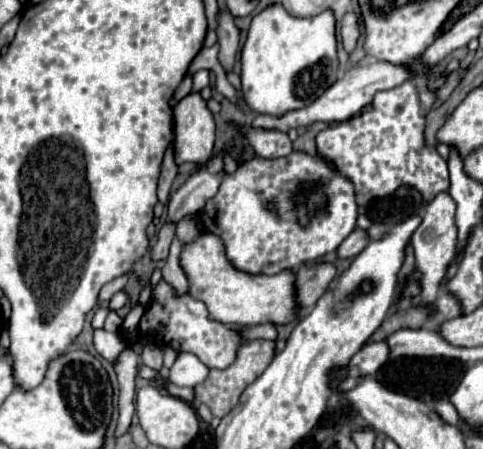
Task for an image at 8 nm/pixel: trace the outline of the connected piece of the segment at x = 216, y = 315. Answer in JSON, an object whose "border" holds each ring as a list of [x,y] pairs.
{"border":[[[201,233],[195,241],[183,243],[179,265],[189,279],[189,295],[205,303],[209,319],[213,321],[223,325],[259,325],[267,321],[273,325],[285,325],[299,313],[293,271],[281,271],[277,275],[251,275],[237,271],[225,257],[221,239],[211,233]]]}

